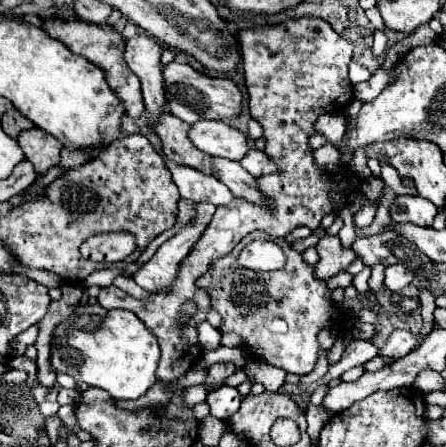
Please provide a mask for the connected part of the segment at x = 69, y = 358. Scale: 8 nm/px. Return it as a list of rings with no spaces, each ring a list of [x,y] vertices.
[[[80,303],[76,311],[62,321],[52,339],[52,367],[68,373],[76,381],[108,391],[114,399],[138,399],[156,381],[160,347],[150,329],[132,313],[120,309],[104,309],[98,303]]]

